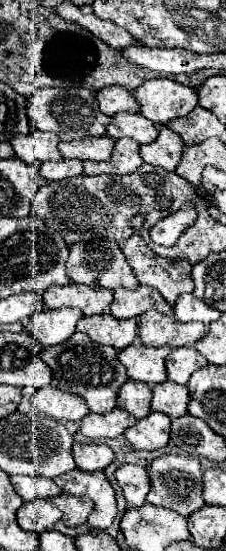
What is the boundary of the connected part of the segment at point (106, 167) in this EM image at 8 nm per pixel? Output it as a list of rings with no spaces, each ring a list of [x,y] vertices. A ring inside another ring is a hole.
[[[121,139],[115,143],[113,155],[109,161],[97,163],[97,161],[83,161],[87,175],[101,175],[101,173],[131,173],[137,167],[143,165],[143,159],[139,155],[139,143],[133,139]]]

